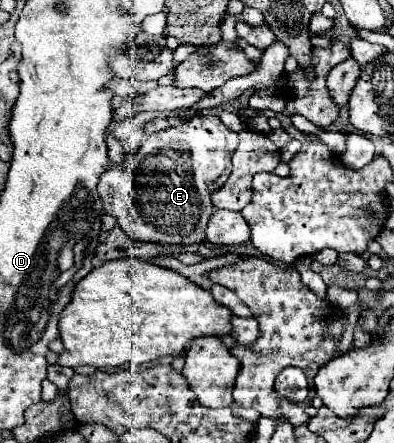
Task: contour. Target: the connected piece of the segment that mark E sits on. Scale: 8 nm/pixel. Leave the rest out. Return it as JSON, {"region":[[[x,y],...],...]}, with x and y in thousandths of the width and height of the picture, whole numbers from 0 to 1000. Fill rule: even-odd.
{"region":[[[487,260],[457,282],[386,300],[345,345],[320,354],[315,377],[274,377],[249,409],[264,476],[299,494],[299,508],[340,544],[391,544],[411,553],[437,549],[513,549],[523,540],[523,508],[543,481],[533,431],[574,413],[589,381],[589,345],[604,309],[543,260]]]}

